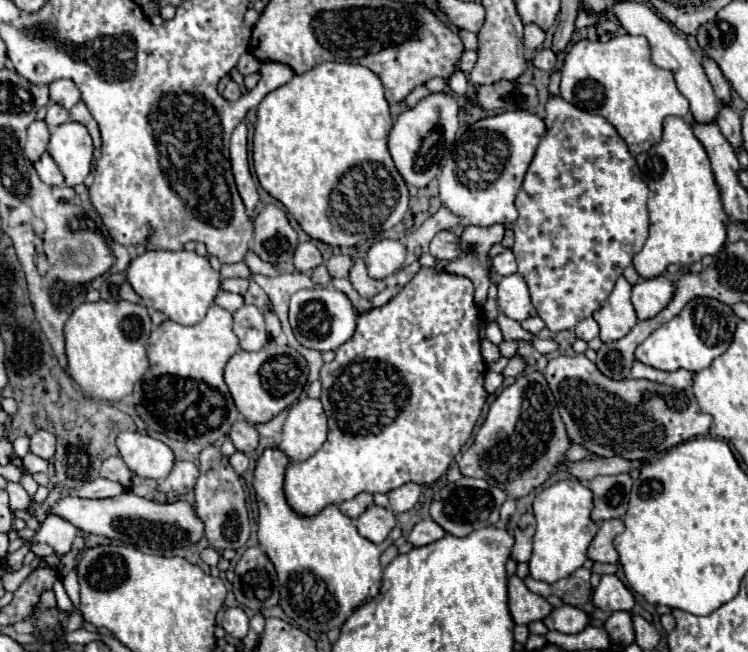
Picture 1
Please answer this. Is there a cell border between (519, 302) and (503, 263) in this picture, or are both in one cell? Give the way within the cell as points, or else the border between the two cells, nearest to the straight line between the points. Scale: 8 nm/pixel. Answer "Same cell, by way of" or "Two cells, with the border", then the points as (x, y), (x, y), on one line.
Two cells, with the border (497, 278), (510, 276), (510, 274), (517, 273)

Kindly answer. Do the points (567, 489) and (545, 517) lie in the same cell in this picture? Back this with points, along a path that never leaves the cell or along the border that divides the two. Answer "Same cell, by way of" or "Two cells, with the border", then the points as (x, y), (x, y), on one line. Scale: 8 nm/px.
Same cell, by way of (548, 504)

